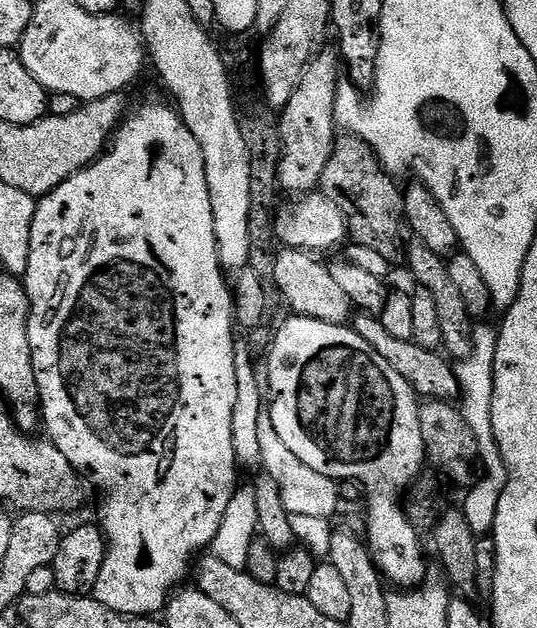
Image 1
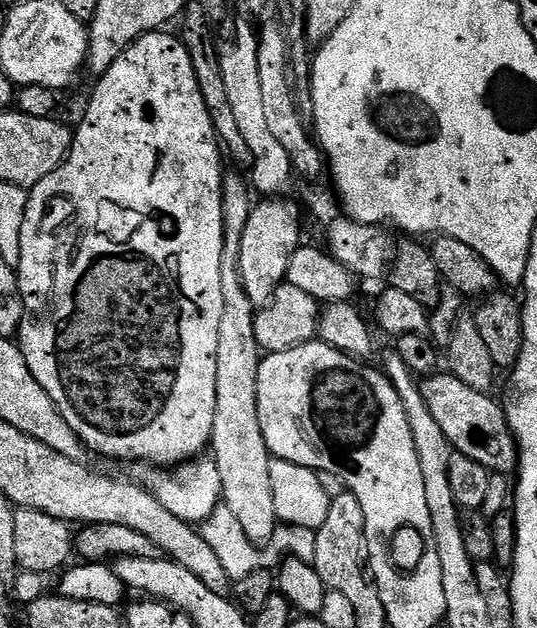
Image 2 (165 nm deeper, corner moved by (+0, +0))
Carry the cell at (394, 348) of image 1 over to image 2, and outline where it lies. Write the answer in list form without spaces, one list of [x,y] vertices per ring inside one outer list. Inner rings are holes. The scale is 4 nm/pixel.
[[[447,370],[437,371],[435,376],[423,377],[419,385],[430,414],[457,453],[481,463],[492,474],[517,471],[520,450],[516,447],[516,435],[508,424],[503,403],[499,399],[496,401],[495,395],[474,390],[474,386],[466,386],[462,378],[453,376]]]

